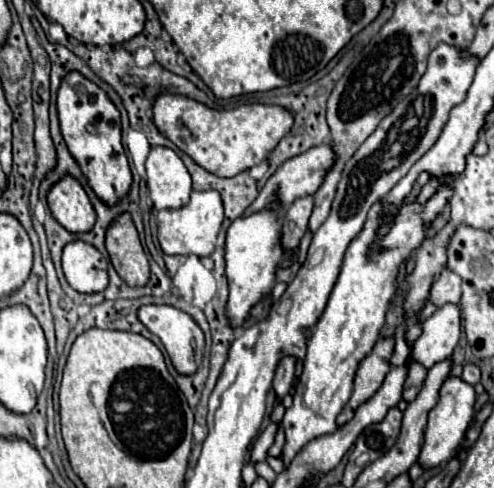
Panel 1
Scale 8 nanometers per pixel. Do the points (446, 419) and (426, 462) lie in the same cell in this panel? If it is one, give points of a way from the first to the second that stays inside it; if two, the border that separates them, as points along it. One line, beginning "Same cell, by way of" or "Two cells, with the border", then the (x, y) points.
Same cell, by way of (436, 455)

